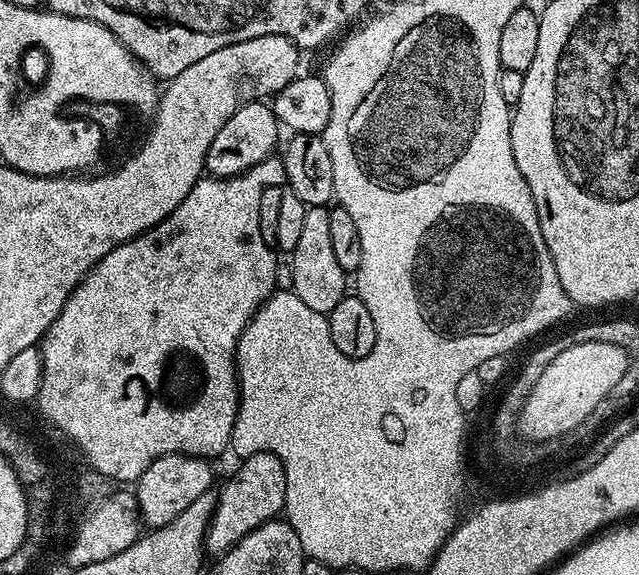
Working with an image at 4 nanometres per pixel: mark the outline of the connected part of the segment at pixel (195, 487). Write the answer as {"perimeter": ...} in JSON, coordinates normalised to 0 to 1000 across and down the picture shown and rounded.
{"perimeter":[[[266,788],[238,805],[219,826],[208,850],[222,911],[232,922],[258,917],[258,910],[271,910],[271,903],[302,875],[302,868],[315,868],[315,861],[332,856],[336,823],[330,809],[322,795],[297,795],[288,788]]]}

